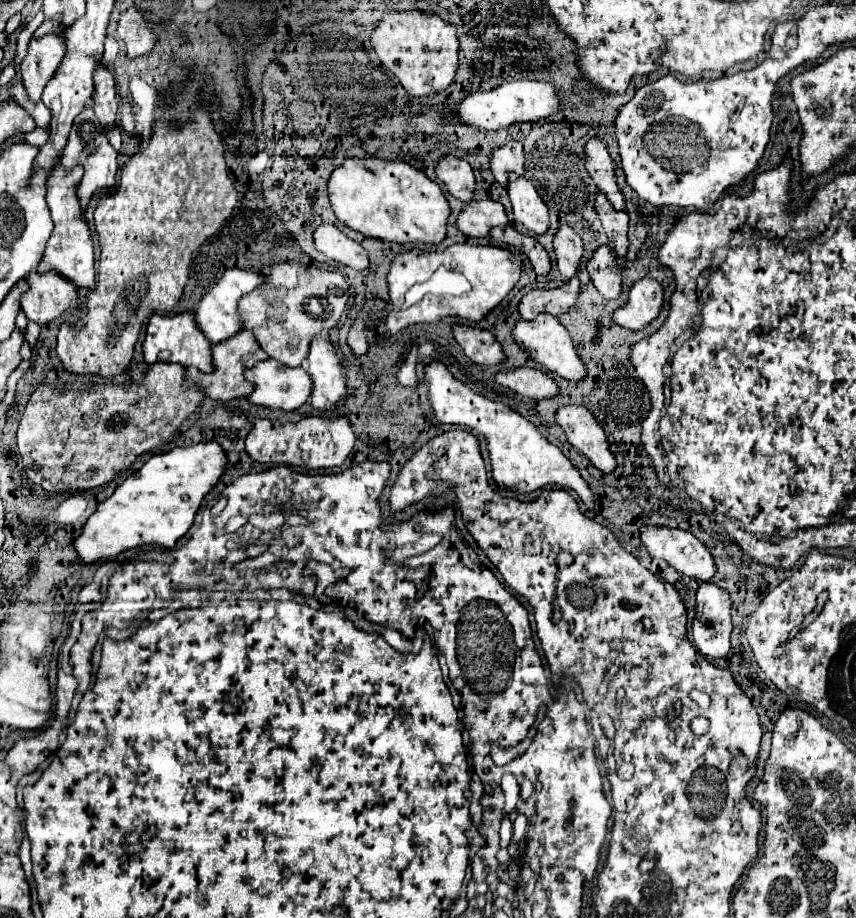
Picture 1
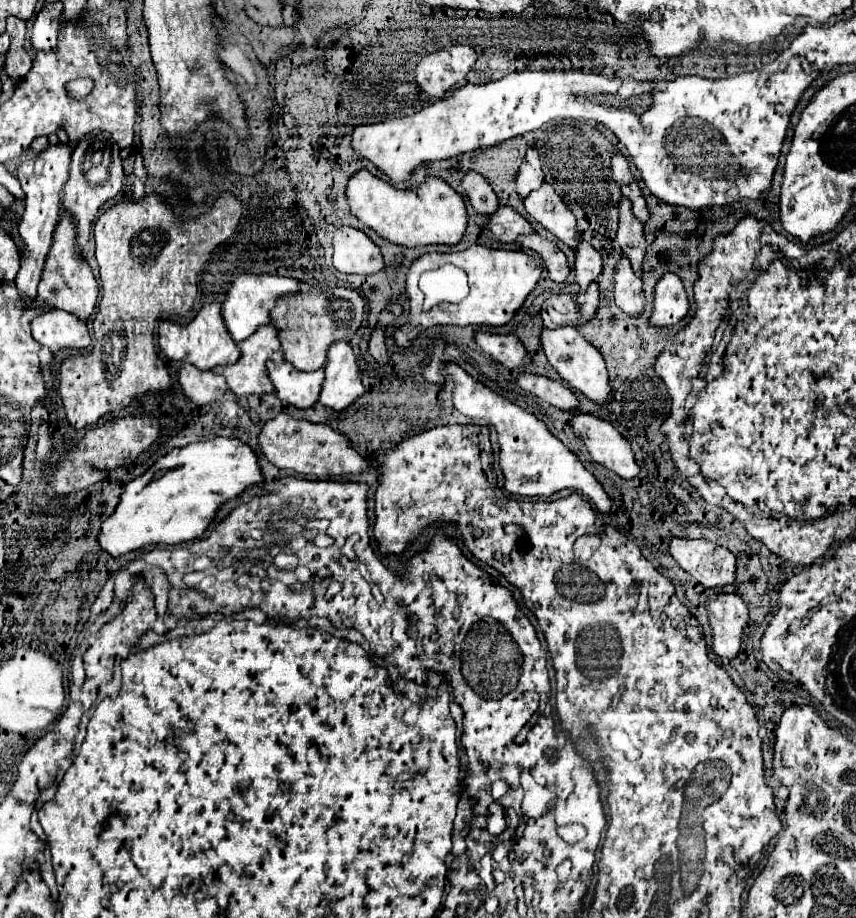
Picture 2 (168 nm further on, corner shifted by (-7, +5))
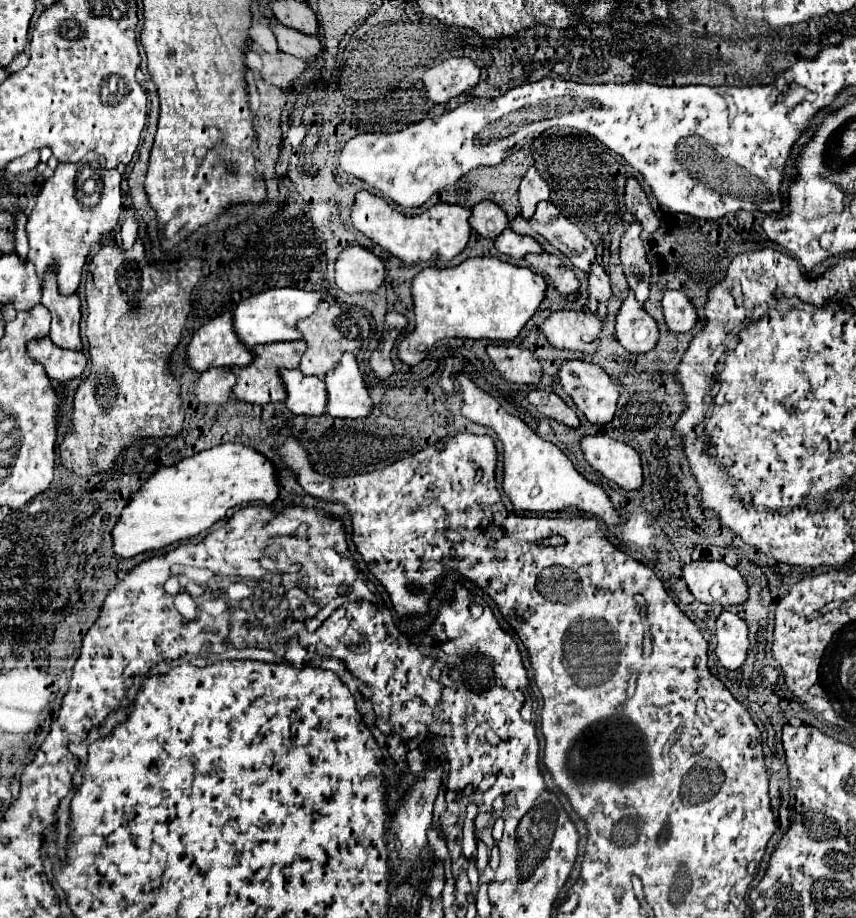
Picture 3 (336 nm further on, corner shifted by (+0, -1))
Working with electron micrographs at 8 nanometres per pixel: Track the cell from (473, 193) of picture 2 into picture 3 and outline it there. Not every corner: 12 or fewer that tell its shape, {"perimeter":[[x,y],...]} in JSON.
{"perimeter":[[493,201],[471,209],[471,227],[497,239],[509,219]]}

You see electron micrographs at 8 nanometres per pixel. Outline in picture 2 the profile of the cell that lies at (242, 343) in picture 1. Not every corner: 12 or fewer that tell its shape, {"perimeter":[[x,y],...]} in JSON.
{"perimeter":[[258,327],[238,343],[234,365],[214,367],[236,395],[274,387],[268,359],[280,359],[276,327]]}

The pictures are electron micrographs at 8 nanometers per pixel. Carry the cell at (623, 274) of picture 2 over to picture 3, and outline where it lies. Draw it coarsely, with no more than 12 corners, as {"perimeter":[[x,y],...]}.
{"perimeter":[[633,291],[617,313],[617,341],[633,355],[657,345],[659,329]]}

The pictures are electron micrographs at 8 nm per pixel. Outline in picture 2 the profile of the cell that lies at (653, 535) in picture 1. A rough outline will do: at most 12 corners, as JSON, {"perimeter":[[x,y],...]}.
{"perimeter":[[670,539],[670,555],[704,587],[736,577],[736,557],[706,539]]}

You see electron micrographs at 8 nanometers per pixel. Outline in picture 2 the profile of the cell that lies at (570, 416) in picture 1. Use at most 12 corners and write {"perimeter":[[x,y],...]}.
{"perimeter":[[574,411],[572,429],[596,463],[624,479],[640,469],[606,419]]}

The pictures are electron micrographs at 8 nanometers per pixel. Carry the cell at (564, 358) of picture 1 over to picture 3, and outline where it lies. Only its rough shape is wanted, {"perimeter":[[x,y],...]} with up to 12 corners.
{"perimeter":[[567,361],[559,379],[591,423],[613,419],[619,389],[599,365]]}

